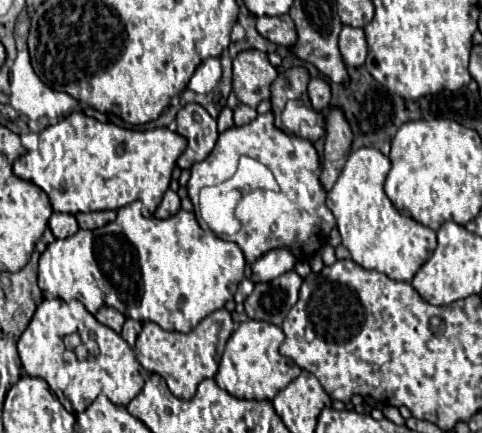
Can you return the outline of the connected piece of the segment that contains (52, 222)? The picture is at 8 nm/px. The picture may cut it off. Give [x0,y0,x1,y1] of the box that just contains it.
[49,212,79,238]

